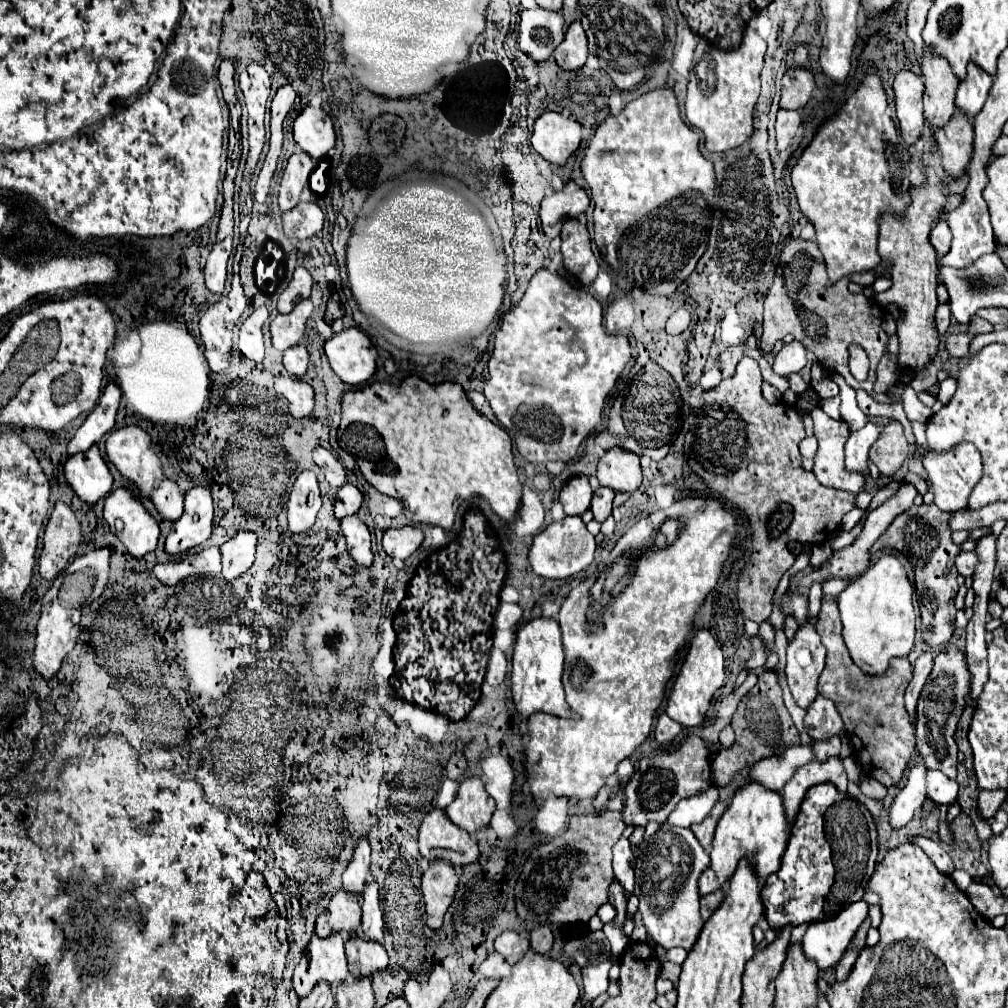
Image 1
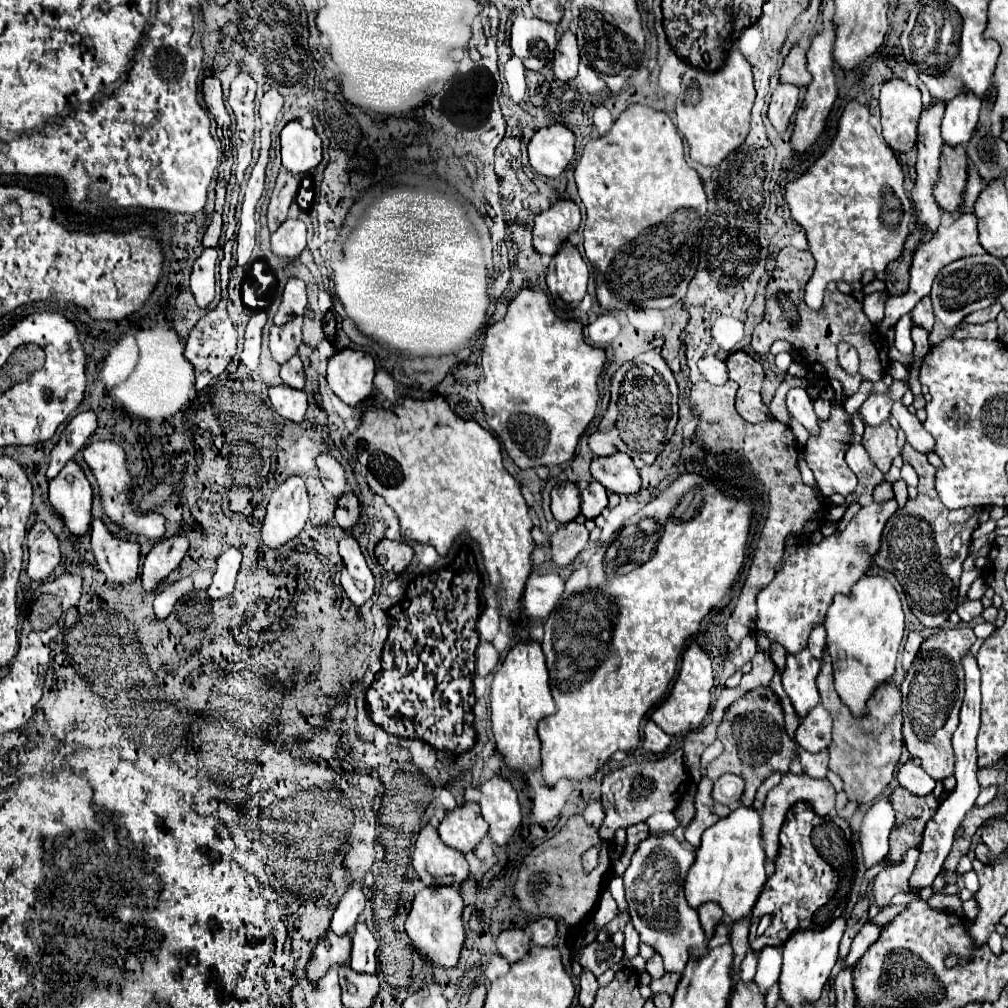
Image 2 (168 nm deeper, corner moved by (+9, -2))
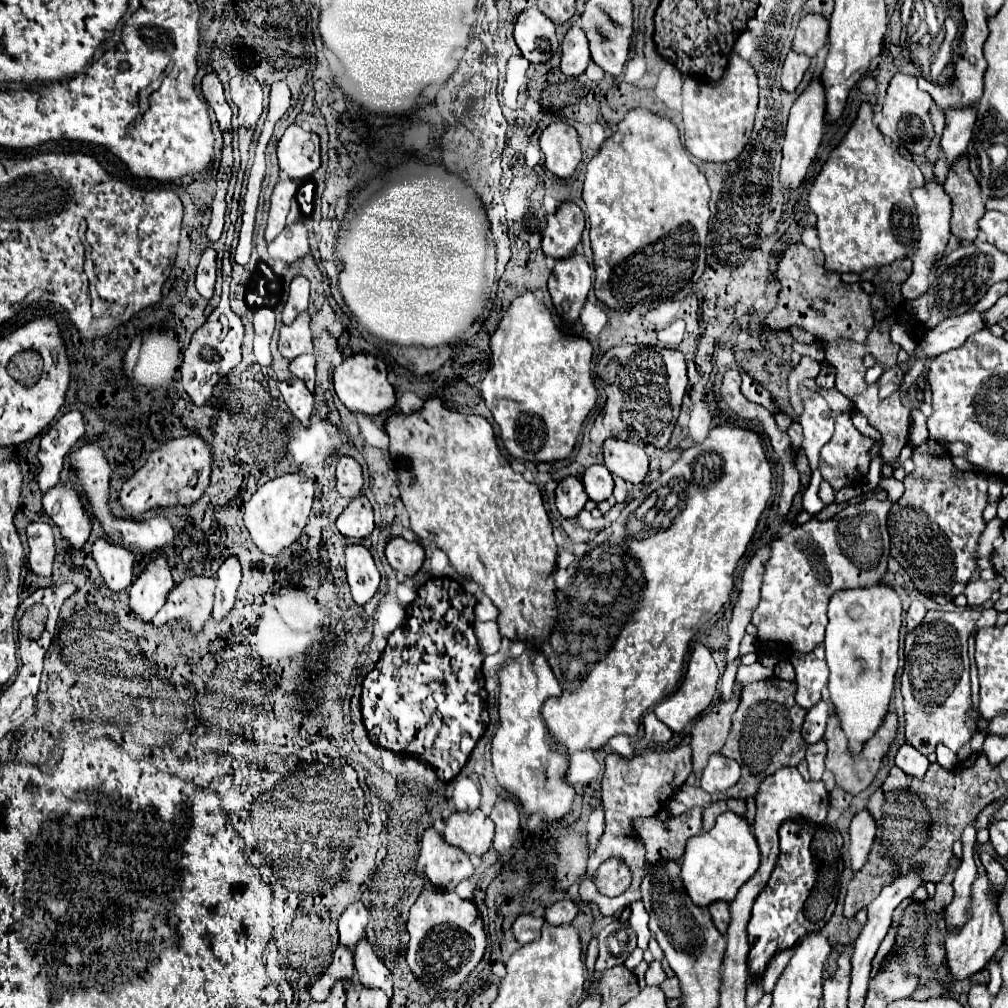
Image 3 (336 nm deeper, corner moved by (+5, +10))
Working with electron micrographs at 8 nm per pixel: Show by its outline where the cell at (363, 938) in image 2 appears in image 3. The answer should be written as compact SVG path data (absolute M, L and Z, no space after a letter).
M366 938L358 942L354 950L354 962L362 984L370 988L382 988L388 996L392 996L392 974L386 968L386 964L376 956Z

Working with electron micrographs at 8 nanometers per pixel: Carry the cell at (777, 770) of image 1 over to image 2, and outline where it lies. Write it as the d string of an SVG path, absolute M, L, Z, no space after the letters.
M726 774L726 776L720 776L718 780L714 780L712 798L718 804L724 804L724 806L734 810L738 806L738 802L740 802L742 790L744 790L744 780L740 776Z

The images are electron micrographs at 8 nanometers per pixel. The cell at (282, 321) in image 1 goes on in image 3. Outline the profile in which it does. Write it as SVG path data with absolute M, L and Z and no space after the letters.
M300 312L292 324L284 324L280 328L278 350L284 358L294 360L300 354L312 352L312 334L310 334L310 316L308 312Z

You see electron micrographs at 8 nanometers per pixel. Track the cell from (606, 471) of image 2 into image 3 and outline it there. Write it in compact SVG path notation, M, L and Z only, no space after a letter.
M616 438L604 442L604 464L614 476L632 484L640 484L648 472L648 456L644 448Z

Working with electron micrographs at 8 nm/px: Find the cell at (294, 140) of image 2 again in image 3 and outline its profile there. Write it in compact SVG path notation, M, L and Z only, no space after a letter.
M290 124L278 142L278 162L282 174L306 180L320 166L320 138L314 132Z

